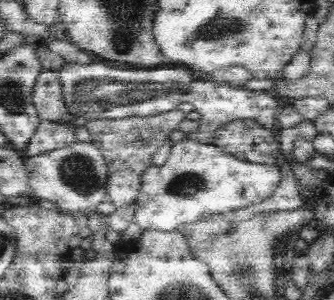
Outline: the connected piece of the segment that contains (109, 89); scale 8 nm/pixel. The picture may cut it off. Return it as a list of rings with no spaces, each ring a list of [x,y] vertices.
[[[66,62],[58,77],[62,86],[64,103],[74,118],[87,120],[117,120],[127,117],[148,117],[171,112],[181,103],[193,103],[197,113],[201,114],[198,131],[216,132],[220,127],[237,120],[253,120],[257,124],[276,130],[277,117],[282,108],[273,96],[259,91],[249,91],[245,87],[216,85],[214,81],[204,79],[194,72],[183,69],[139,69],[130,71],[115,69],[102,63],[79,64]]]

